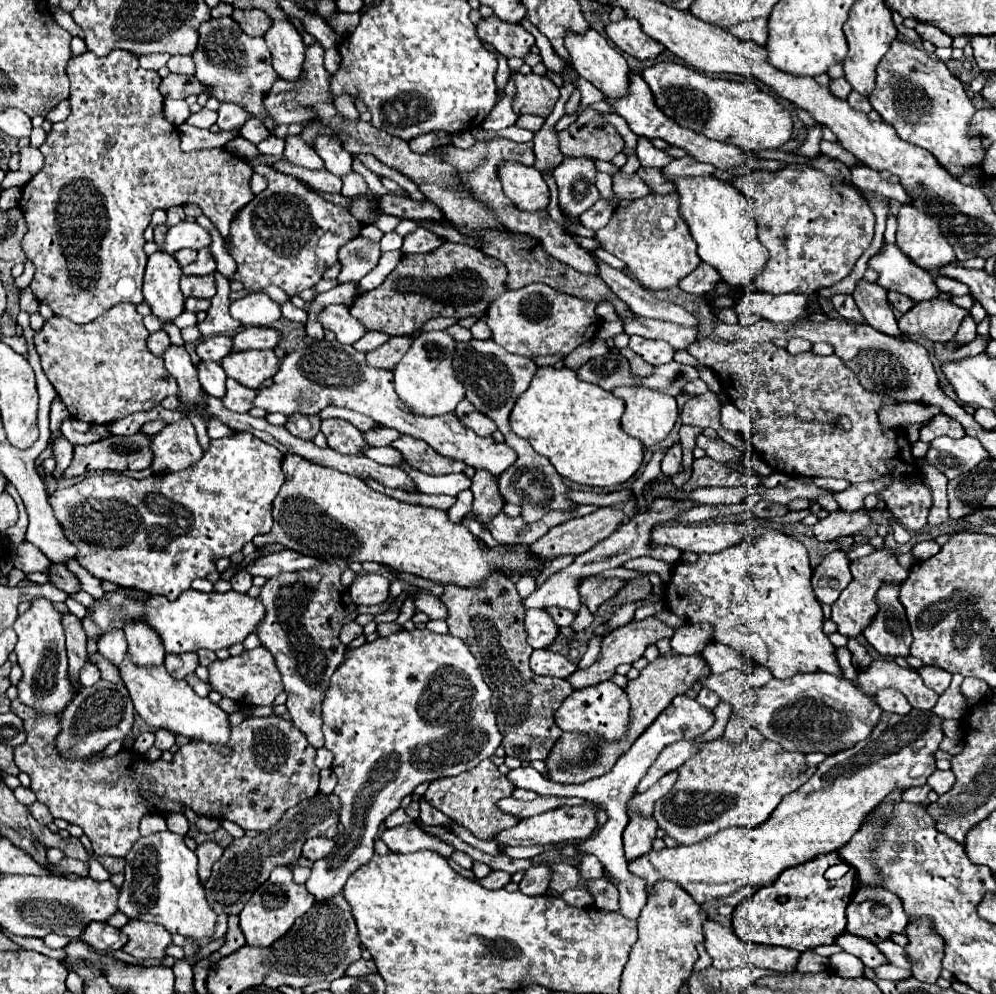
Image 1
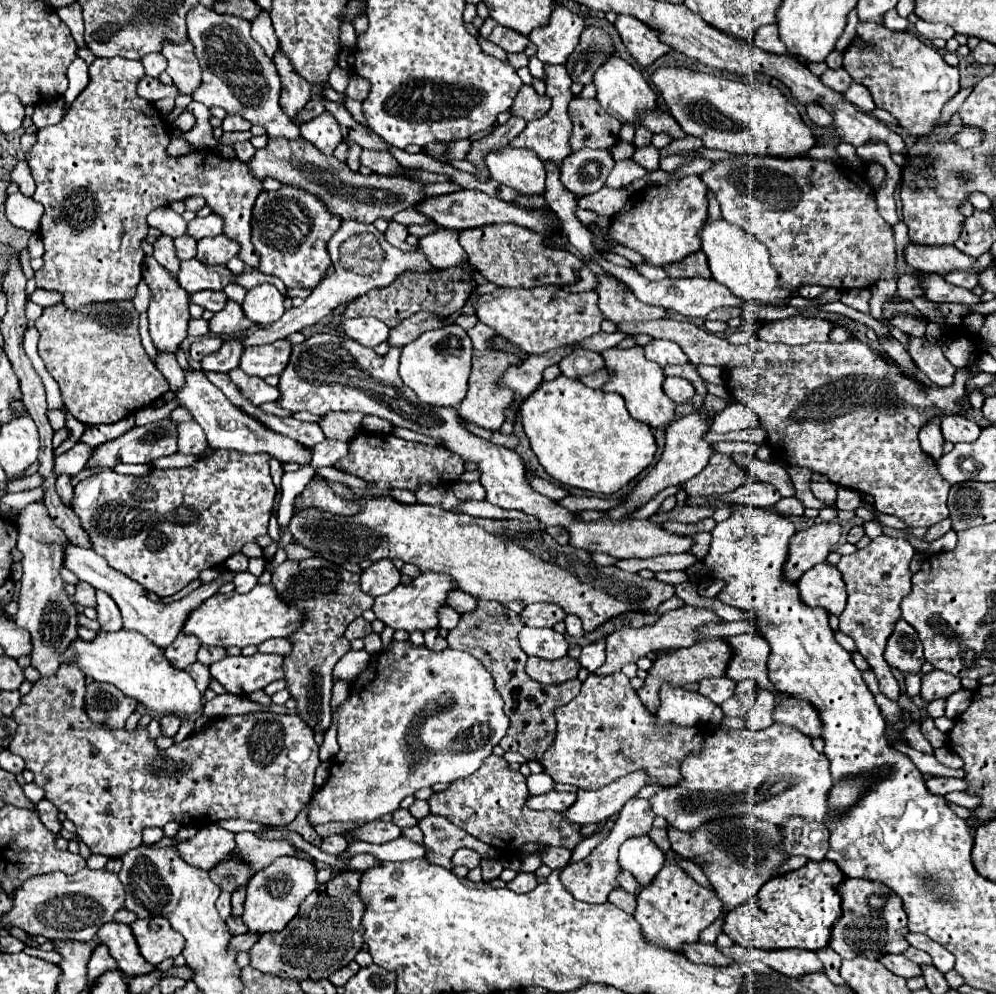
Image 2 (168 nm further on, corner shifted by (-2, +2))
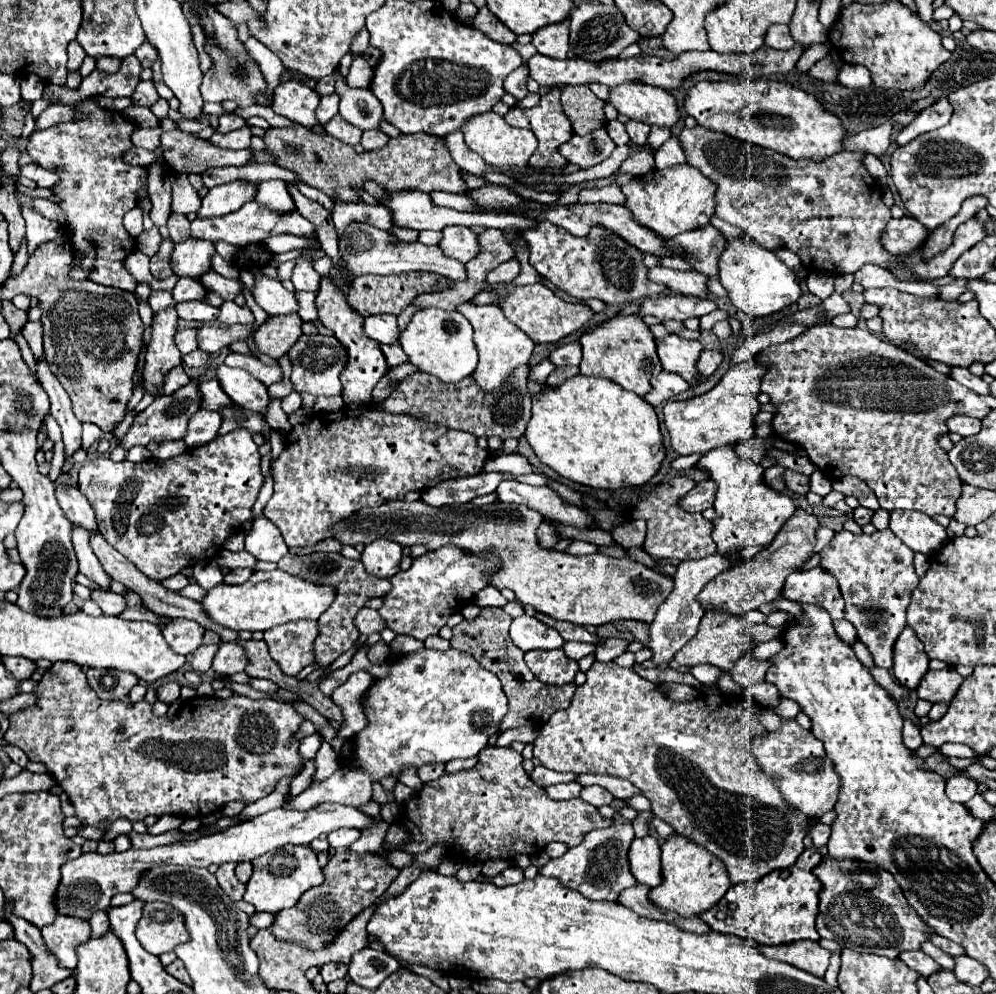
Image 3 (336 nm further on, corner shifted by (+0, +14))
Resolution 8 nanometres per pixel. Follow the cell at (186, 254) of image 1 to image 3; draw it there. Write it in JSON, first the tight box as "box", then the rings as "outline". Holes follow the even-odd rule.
{"box":[167,213,189,241],"outline":[[[171,213],[167,221],[167,229],[171,233],[173,241],[185,241],[189,239],[189,219],[179,213]]]}

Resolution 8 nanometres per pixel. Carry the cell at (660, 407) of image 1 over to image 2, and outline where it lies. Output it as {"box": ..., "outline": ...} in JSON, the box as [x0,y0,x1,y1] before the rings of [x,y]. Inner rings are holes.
{"box":[601,347,677,429],"outline":[[[643,347],[607,349],[601,355],[607,363],[607,369],[613,373],[611,379],[603,385],[603,391],[619,393],[625,399],[627,411],[635,421],[641,421],[641,423],[649,425],[651,429],[659,429],[659,427],[667,427],[671,421],[677,419],[677,415],[675,415],[677,405],[671,403],[669,397],[663,393],[665,375],[657,363],[651,363],[645,359]]]}

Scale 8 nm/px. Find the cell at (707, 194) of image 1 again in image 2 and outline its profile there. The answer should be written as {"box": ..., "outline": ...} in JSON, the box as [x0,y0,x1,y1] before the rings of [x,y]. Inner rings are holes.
{"box":[699,219,791,303],"outline":[[[707,219],[699,231],[699,239],[701,239],[701,251],[707,255],[713,279],[725,285],[733,295],[743,297],[749,303],[753,301],[783,303],[783,299],[791,295],[779,289],[777,273],[769,263],[767,247],[763,247],[761,241],[747,237],[747,233],[743,233],[737,225],[731,225],[725,219],[717,219],[717,221]]]}

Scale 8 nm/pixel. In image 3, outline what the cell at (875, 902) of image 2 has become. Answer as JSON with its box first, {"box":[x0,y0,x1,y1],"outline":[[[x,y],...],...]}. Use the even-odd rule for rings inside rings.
{"box":[813,851,935,959],"outline":[[[821,851],[821,863],[813,869],[813,875],[821,881],[817,933],[823,939],[833,939],[841,949],[849,947],[859,953],[897,959],[903,951],[919,951],[927,935],[935,933],[921,921],[915,909],[909,907],[895,879],[877,865],[853,859],[833,859],[827,851]]]}

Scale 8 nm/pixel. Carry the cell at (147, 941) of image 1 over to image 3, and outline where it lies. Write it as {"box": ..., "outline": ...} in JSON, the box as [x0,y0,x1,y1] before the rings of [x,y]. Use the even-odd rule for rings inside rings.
{"box":[137,903,189,955],"outline":[[[147,903],[137,925],[137,939],[151,955],[173,951],[177,945],[189,941],[185,919],[169,903]]]}

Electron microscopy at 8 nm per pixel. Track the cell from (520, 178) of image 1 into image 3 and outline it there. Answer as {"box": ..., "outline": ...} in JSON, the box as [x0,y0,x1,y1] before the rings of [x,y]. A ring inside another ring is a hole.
{"box":[459,111,537,167],"outline":[[[493,111],[477,117],[469,117],[469,121],[461,125],[459,131],[465,135],[465,143],[477,155],[481,155],[487,165],[493,165],[493,167],[513,167],[513,165],[525,167],[529,157],[537,149],[537,139],[529,129],[515,129],[511,125],[505,125],[505,119]]]}

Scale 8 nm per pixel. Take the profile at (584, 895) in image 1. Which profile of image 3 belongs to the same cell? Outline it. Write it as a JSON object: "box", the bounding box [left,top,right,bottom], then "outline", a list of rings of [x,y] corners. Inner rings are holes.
{"box":[539,823,637,901],"outline":[[[615,823],[607,829],[595,829],[583,837],[577,847],[567,849],[563,857],[549,859],[547,865],[539,869],[543,877],[555,877],[561,885],[579,891],[583,897],[593,901],[619,901],[619,893],[627,887],[637,885],[637,879],[629,871],[629,845],[633,841],[633,827],[629,823]]]}

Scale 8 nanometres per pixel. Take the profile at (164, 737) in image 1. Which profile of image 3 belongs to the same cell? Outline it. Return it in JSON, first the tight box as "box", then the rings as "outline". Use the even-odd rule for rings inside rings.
{"box":[157,681,181,705],"outline":[[[167,681],[157,687],[157,697],[159,697],[159,701],[165,701],[171,705],[173,701],[179,699],[179,689],[181,689],[181,685],[177,681]]]}

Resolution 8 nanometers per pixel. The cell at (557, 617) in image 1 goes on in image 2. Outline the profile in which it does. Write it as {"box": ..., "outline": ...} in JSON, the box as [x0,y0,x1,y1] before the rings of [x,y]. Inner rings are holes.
{"box":[521,603,565,627],"outline":[[[531,603],[523,609],[521,619],[525,625],[533,627],[553,627],[565,619],[565,611],[555,603]]]}

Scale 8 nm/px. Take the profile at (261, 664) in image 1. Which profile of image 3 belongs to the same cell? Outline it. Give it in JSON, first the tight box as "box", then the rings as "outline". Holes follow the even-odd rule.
{"box":[213,643,247,677],"outline":[[[221,643],[219,651],[213,657],[213,671],[221,677],[225,675],[233,675],[245,669],[247,665],[247,655],[243,651],[241,645],[237,643]]]}

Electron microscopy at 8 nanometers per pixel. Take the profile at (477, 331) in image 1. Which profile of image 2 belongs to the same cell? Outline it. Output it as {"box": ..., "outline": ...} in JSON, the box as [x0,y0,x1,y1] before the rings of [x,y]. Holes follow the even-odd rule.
{"box":[459,321,519,431],"outline":[[[481,321],[467,331],[471,341],[473,341],[473,371],[471,371],[471,377],[469,377],[469,391],[467,391],[467,397],[461,401],[459,405],[459,415],[471,423],[471,425],[477,425],[481,429],[489,429],[489,431],[499,431],[501,425],[505,423],[505,415],[503,415],[503,409],[509,405],[511,397],[513,397],[513,391],[509,389],[501,389],[497,383],[499,383],[499,377],[503,375],[503,371],[509,367],[509,365],[517,365],[519,357],[515,355],[509,355],[507,351],[503,349],[497,349],[491,339],[495,335],[495,331],[487,325],[483,325]]]}

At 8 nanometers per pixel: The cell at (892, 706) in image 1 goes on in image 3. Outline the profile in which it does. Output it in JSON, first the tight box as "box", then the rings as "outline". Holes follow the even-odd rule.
{"box":[819,529,919,669],"outline":[[[843,529],[835,533],[831,543],[825,545],[819,555],[819,565],[839,583],[845,599],[845,619],[855,625],[859,641],[869,649],[875,665],[891,669],[893,645],[905,629],[905,611],[913,589],[919,585],[919,577],[913,567],[915,553],[905,549],[901,539],[897,539],[889,529],[875,531],[873,535],[853,535]]]}

